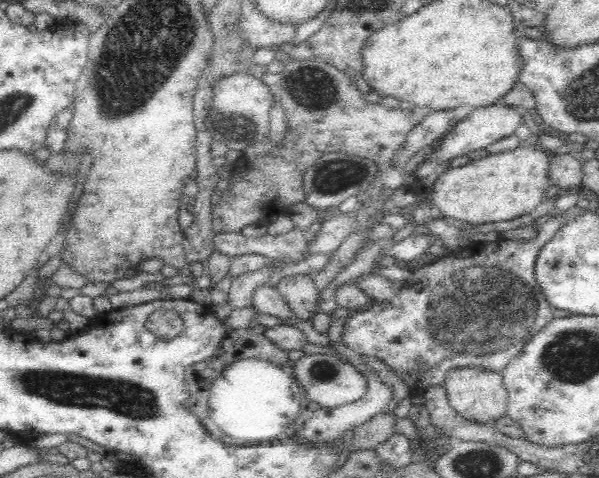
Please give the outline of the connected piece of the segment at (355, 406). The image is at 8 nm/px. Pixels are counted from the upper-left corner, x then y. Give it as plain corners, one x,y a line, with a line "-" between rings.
341,342
336,343
333,347
337,348
337,357
340,358
341,361
350,363
353,367
356,367
356,370
358,370
362,376
367,378
367,392
358,399
358,401
340,407
321,408
313,411
298,431
301,439
305,439
307,443
313,443
313,445
334,441
337,437
340,437
344,431
348,431
349,429
353,430
355,427
372,419
375,415
388,411
389,403
393,400
391,389
385,383
382,383
379,377
366,366
364,358
354,353
354,351
350,350
349,347
346,347

